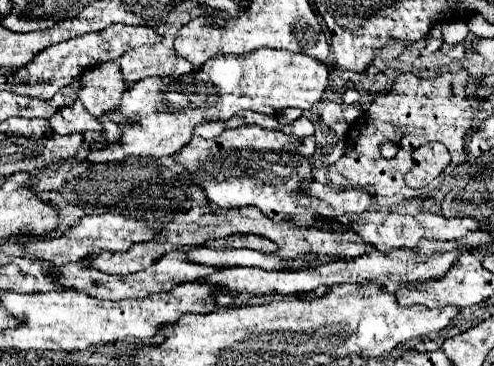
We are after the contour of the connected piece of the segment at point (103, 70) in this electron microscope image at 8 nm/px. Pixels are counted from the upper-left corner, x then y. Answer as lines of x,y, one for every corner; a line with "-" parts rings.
118,62
98,64
86,70
78,80
82,80
82,92
78,92
78,100
96,118
118,108
120,96
128,88
120,74

